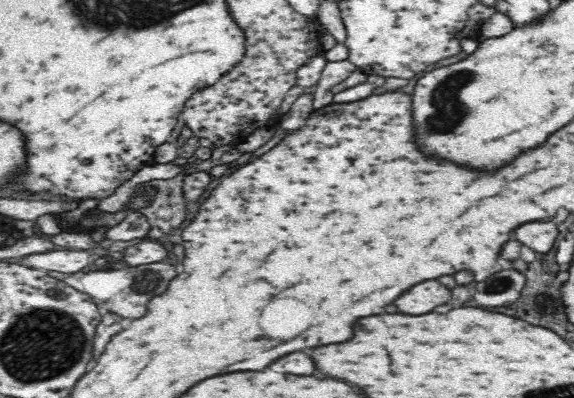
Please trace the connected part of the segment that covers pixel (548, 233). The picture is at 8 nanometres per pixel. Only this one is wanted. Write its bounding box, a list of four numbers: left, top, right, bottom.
[514,221,558,253]

